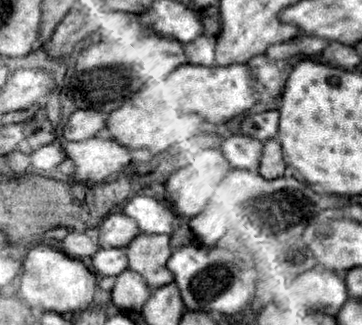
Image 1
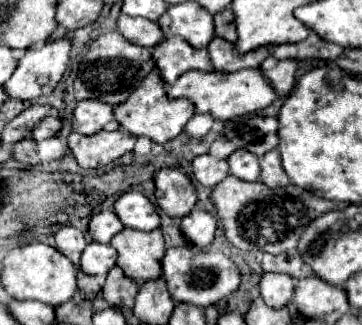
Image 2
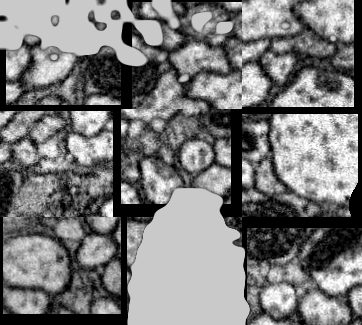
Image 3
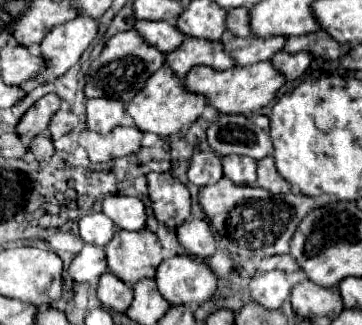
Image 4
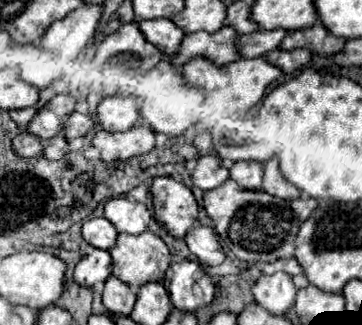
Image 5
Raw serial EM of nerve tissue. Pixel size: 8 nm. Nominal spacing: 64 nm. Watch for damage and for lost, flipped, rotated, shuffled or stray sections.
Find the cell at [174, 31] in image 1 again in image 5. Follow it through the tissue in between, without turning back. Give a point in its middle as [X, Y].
[202, 13]

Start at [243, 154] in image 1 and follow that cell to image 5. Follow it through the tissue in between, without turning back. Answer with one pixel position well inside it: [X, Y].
[250, 175]

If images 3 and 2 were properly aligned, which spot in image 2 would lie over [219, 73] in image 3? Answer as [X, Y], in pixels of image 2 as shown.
[208, 71]

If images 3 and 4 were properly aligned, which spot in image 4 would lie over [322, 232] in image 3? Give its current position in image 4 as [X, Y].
[316, 221]

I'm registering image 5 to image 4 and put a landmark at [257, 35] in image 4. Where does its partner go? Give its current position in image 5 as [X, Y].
[249, 32]

